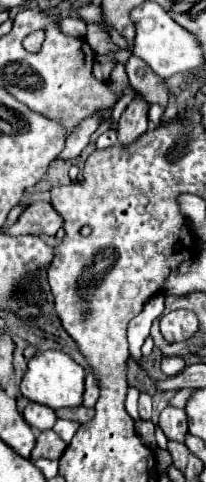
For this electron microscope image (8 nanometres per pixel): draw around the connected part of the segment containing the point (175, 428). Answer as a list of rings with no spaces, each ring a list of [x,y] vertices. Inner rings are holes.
[[[165,407],[163,413],[161,413],[161,417],[159,417],[159,427],[163,429],[163,433],[165,433],[165,437],[169,441],[185,443],[187,421],[185,421],[185,411],[183,409]]]

